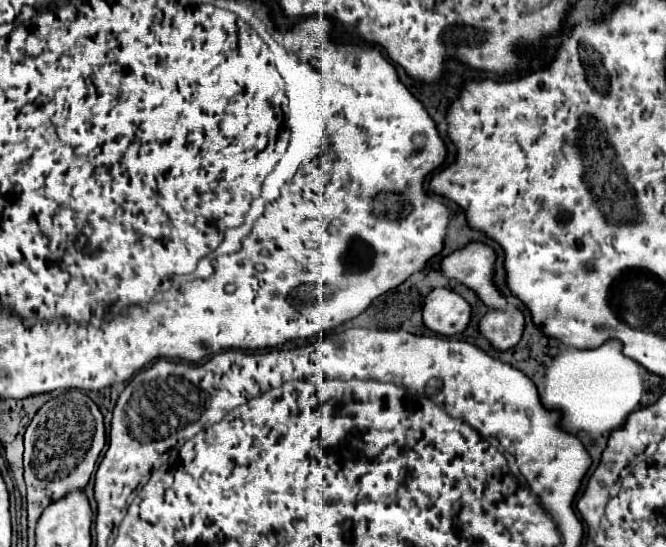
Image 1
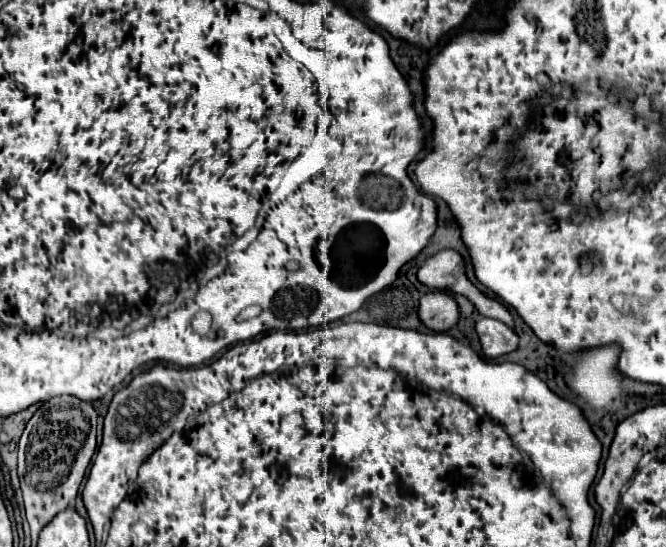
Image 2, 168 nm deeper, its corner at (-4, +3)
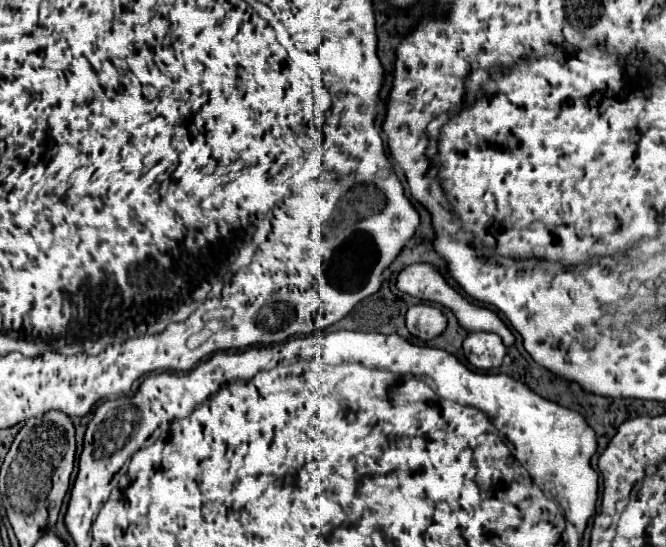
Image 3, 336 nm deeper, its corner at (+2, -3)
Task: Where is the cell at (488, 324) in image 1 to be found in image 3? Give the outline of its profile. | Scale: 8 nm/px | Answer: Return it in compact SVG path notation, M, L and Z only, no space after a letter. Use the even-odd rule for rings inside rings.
M470 332L464 340L464 356L478 370L492 370L502 364L506 346L490 332Z

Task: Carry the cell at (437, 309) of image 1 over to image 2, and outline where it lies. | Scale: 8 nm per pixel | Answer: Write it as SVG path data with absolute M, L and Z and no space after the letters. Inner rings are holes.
M430 292L420 298L418 316L430 330L446 332L458 322L460 312L458 312L458 304L450 294Z

